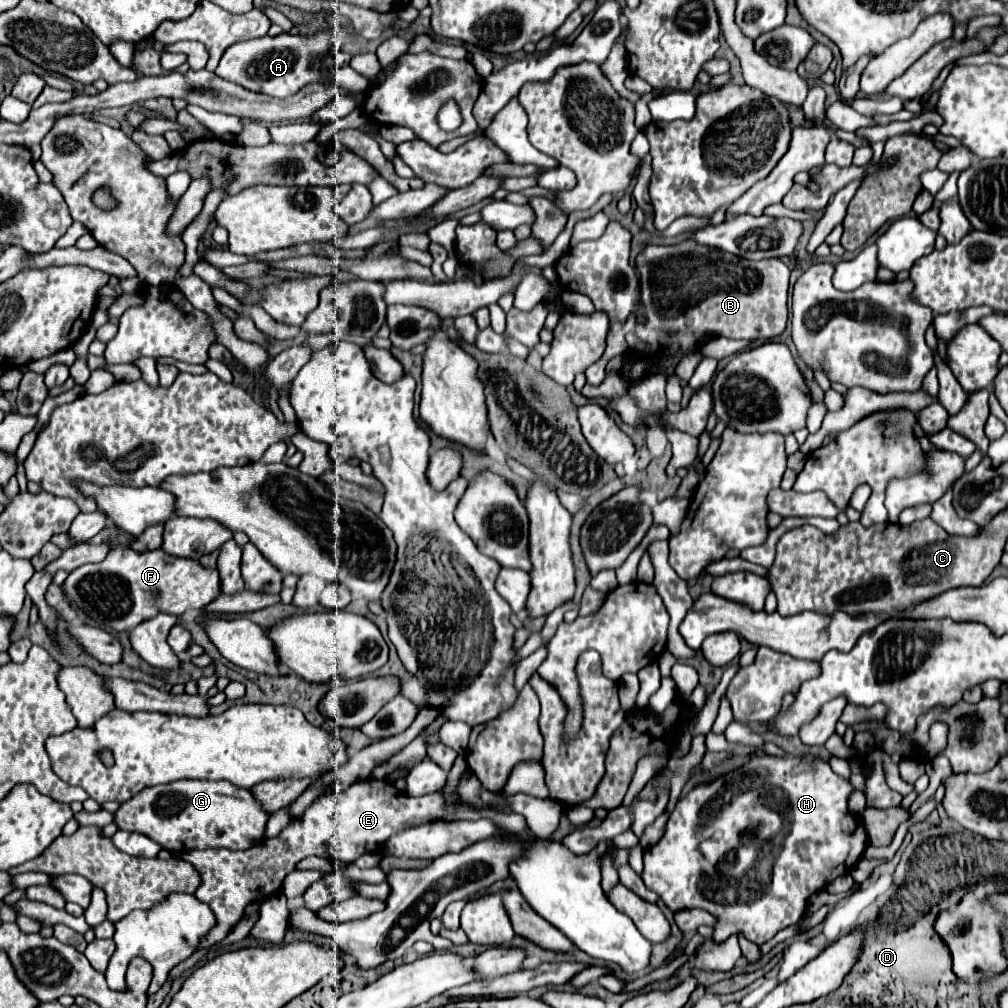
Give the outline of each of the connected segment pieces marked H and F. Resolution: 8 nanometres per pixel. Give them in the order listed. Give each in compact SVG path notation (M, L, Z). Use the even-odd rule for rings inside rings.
M763 755L763 757L755 757L749 765L741 767L739 771L731 773L731 775L725 775L709 785L699 785L695 787L687 797L683 797L675 811L671 813L669 821L667 821L667 827L665 827L665 833L663 837L659 839L659 843L655 843L653 847L645 849L643 853L643 863L645 863L645 871L643 871L643 881L645 885L655 891L663 901L665 905L671 909L671 911L683 911L683 909L693 909L693 907L699 907L699 909L705 909L713 915L719 917L719 933L715 933L715 939L723 941L727 939L729 935L733 933L739 933L743 931L743 935L753 941L753 943L759 943L763 945L765 941L773 939L781 929L797 923L807 907L807 899L815 893L815 891L821 891L825 889L825 885L829 885L837 875L845 875L847 871L851 871L851 867L859 861L861 853L865 851L867 847L867 833L865 833L865 827L863 823L859 821L859 817L855 817L853 813L849 813L847 809L847 797L849 793L853 791L851 783L843 777L839 777L837 773L831 771L829 763L827 761L821 761L821 759L815 759L811 755L803 757L803 759L797 759L797 757L771 757L771 755ZM759 851L761 851L761 873L755 873L753 869L757 867L757 857L759 857Z
M115 547L101 563L89 563L69 573L63 583L67 601L85 611L99 627L107 631L131 631L143 619L159 611L181 615L189 609L203 609L221 593L219 573L199 565L195 559L165 555L161 549L137 553L127 547Z

